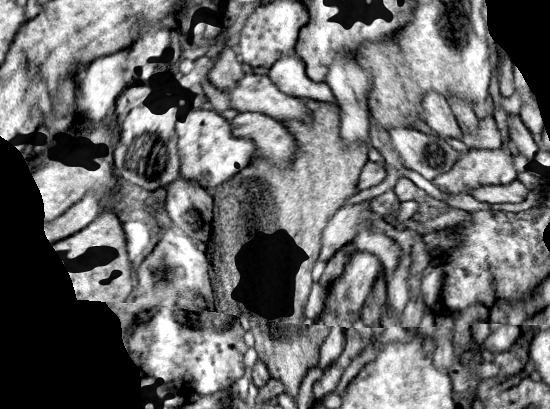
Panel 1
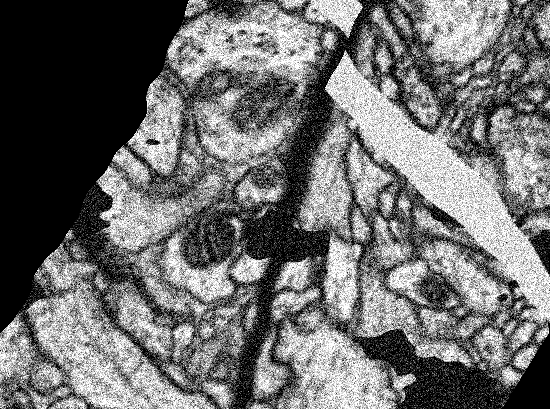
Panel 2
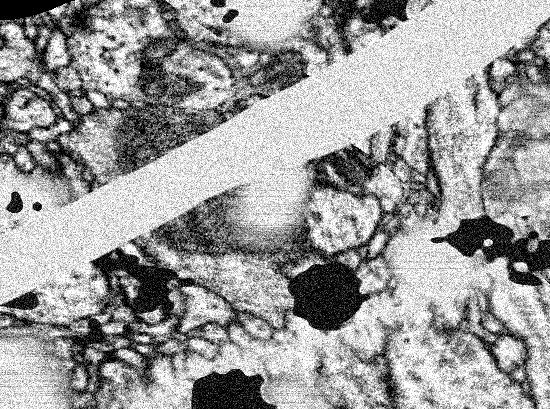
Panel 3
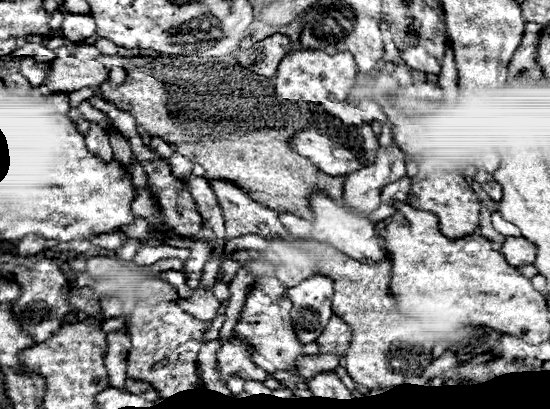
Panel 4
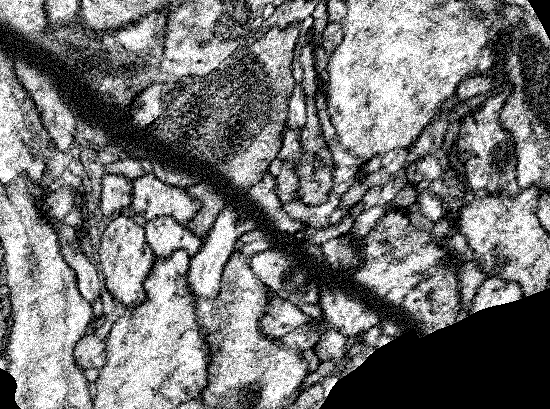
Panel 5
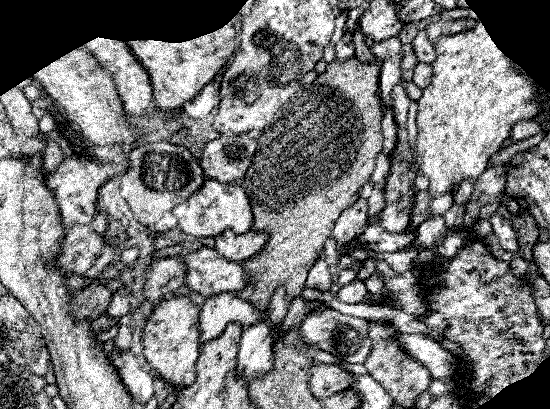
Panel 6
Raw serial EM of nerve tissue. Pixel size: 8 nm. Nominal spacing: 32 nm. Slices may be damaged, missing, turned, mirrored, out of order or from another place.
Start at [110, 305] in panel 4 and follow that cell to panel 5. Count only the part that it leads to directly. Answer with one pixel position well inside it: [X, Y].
[430, 206]

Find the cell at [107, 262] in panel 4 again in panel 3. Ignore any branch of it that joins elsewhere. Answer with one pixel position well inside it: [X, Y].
[67, 347]

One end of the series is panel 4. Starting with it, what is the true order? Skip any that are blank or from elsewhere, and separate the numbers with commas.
4, 2, 3, 5, 1, 6

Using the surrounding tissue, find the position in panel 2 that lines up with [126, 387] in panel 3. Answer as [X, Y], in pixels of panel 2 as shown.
[506, 138]

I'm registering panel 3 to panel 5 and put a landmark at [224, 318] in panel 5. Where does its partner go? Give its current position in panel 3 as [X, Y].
[370, 386]

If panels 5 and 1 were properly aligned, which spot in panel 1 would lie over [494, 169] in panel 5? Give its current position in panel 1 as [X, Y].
[533, 402]

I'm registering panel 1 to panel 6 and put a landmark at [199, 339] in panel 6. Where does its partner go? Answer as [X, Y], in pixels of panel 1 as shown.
[288, 48]

